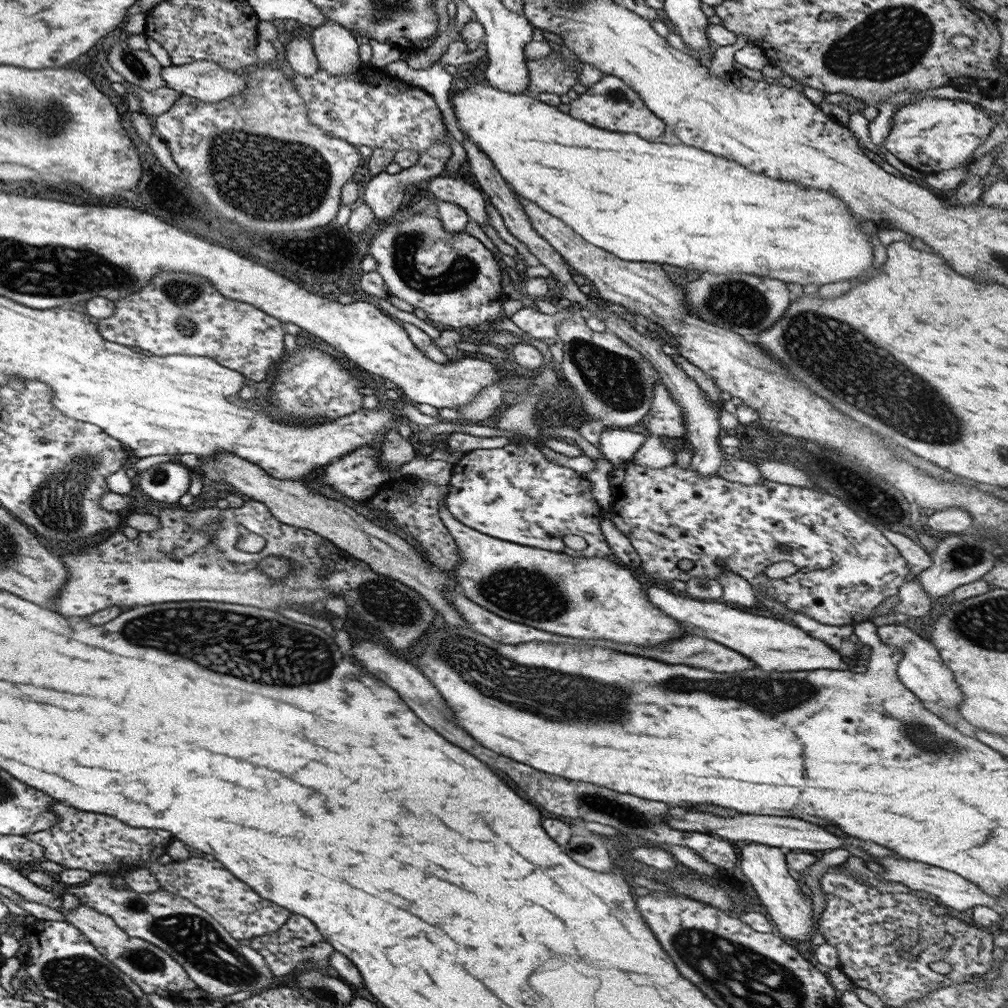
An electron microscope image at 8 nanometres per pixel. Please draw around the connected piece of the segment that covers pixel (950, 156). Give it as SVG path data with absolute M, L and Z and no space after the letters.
M926 96L911 100L895 112L891 129L883 139L883 146L903 164L927 175L967 164L969 156L987 138L995 124L995 120L985 117L981 110L967 102Z

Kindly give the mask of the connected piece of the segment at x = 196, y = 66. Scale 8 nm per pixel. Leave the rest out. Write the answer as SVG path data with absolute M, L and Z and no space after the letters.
M207 60L162 67L159 75L165 81L165 87L206 104L215 104L227 96L239 96L247 90L247 81L239 72L227 70Z

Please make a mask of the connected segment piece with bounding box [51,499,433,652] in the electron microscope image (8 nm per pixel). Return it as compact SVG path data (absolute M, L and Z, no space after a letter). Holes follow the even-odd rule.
M248 499L240 508L203 508L195 512L180 509L163 509L157 515L159 527L153 531L139 532L138 536L129 540L121 531L115 531L105 536L100 542L81 549L63 551L59 560L67 568L66 580L61 590L55 596L51 610L63 616L87 616L97 610L111 605L122 609L133 606L147 606L161 604L161 602L183 602L183 600L207 600L207 602L227 602L227 604L241 604L241 606L255 606L255 608L295 608L310 612L311 610L324 610L323 602L329 594L339 595L343 598L347 610L359 616L359 620L367 622L371 628L381 630L389 644L395 650L407 650L413 640L417 640L433 620L433 608L429 608L427 600L419 596L415 590L388 578L379 576L368 565L356 557L348 555L337 548L326 538L312 533L305 528L297 528L279 522L269 513L269 510L259 501ZM219 523L219 530L213 536L203 532L203 525ZM237 524L245 530L261 536L265 545L257 553L244 552L235 547L239 538ZM269 555L283 555L291 561L291 570L285 574L281 581L271 581L267 574L259 568L259 561Z

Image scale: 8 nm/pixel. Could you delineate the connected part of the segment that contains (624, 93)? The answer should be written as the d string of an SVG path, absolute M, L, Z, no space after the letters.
M604 75L601 80L589 85L581 94L571 94L569 107L568 116L575 120L591 124L601 130L636 134L649 142L658 140L659 135L666 128L665 123L656 118L643 102L640 102L635 90L631 90L622 80L611 75Z

